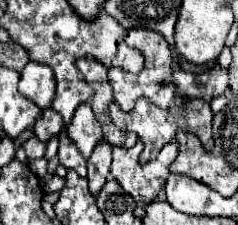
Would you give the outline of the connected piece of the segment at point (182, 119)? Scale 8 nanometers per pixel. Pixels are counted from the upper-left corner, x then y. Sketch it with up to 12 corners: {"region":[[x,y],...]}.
{"region":[[138,98],[130,112],[112,102],[118,128],[134,130],[150,162],[176,130],[212,150],[212,110],[204,100],[162,110]]}

